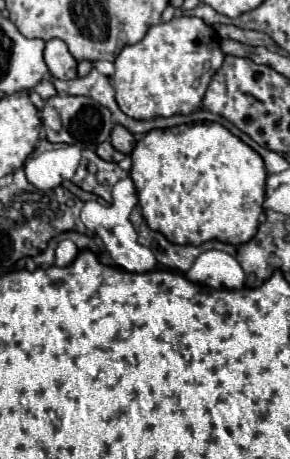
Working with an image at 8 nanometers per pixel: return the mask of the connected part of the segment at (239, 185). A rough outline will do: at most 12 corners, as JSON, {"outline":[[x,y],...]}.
{"outline":[[220,123],[152,129],[130,177],[176,245],[248,243],[262,157]]}

